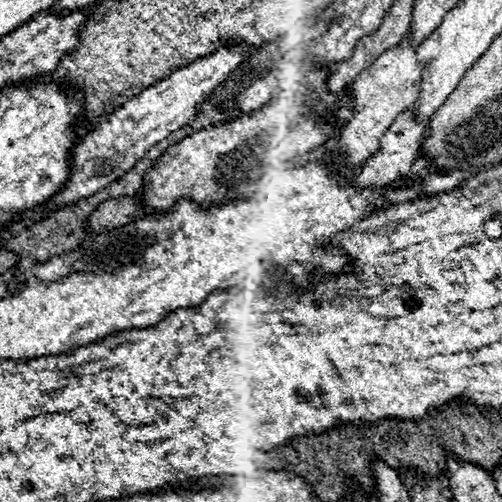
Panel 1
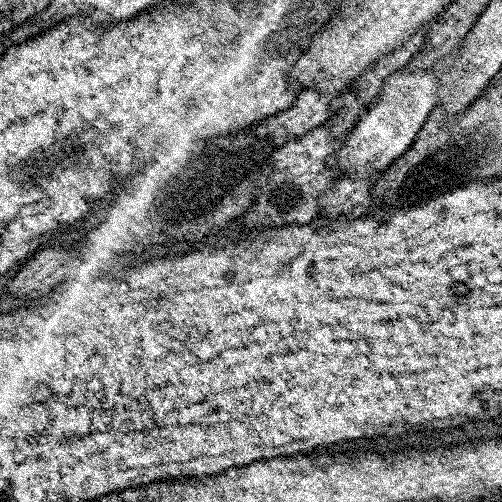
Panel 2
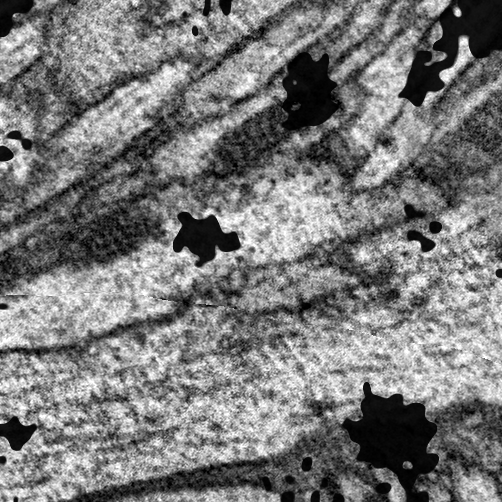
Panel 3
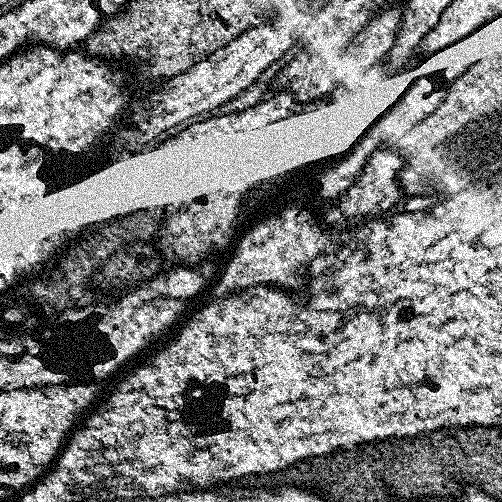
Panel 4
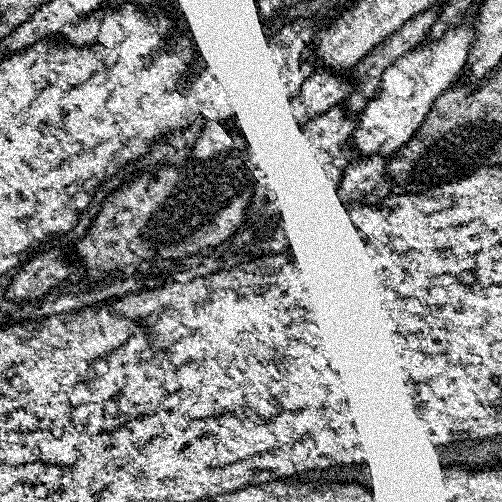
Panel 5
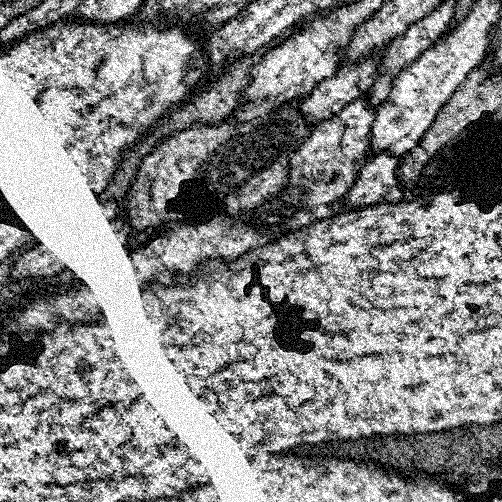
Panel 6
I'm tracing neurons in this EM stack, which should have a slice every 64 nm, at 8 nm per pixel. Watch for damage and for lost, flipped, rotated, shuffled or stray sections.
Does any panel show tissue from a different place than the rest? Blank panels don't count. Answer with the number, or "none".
none

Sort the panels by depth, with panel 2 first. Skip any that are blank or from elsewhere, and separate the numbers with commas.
2, 5, 6, 4, 1, 3

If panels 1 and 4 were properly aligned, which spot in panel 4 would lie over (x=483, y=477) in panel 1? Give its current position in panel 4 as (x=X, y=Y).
(x=482, y=490)

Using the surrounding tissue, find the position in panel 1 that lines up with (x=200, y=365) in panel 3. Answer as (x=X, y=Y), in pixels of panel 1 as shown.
(x=187, y=375)

